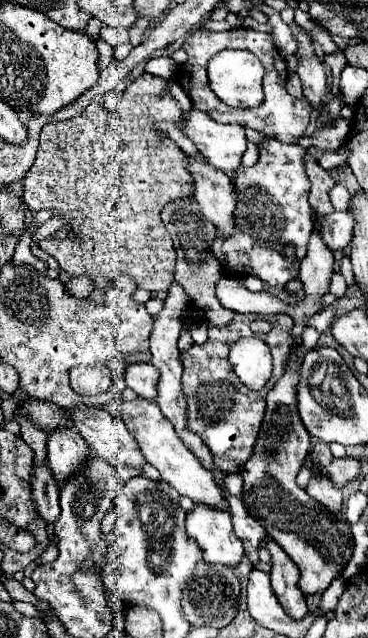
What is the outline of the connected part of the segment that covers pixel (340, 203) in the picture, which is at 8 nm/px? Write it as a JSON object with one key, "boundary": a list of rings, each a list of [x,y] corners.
{"boundary":[[[341,183],[335,184],[335,188],[329,192],[329,196],[331,196],[331,202],[333,202],[335,210],[341,211],[348,208],[351,195]]]}

